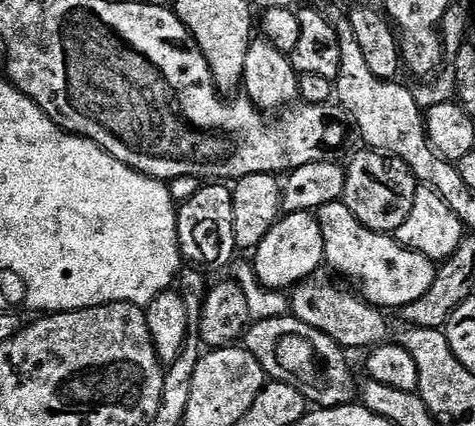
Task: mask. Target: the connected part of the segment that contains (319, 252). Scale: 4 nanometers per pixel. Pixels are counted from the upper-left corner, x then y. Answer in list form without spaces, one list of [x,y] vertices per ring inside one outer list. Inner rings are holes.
[[[291,212],[282,215],[277,225],[267,234],[267,238],[259,242],[252,256],[253,272],[263,287],[289,290],[300,284],[325,264],[323,230],[316,215],[313,212]]]

